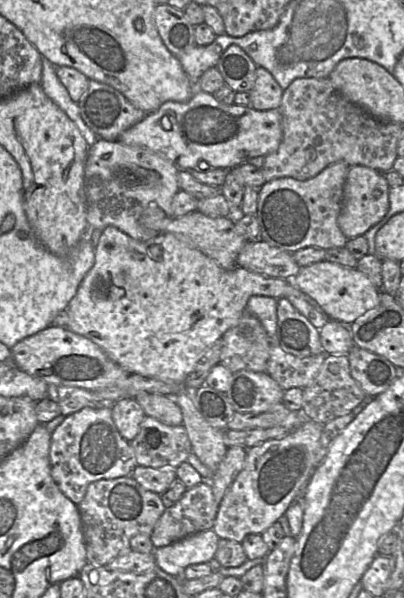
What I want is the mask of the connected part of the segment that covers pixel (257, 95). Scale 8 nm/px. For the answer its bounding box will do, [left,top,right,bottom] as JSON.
[249,67,283,111]

